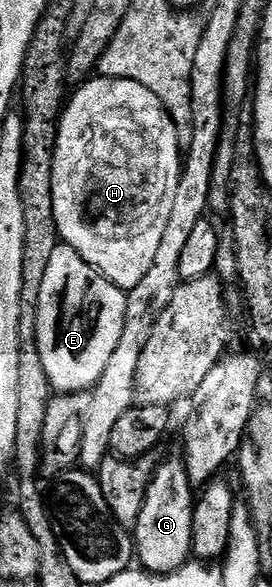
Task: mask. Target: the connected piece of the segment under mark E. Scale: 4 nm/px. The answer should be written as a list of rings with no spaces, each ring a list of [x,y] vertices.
[[[60,243],[49,258],[40,302],[36,312],[36,342],[41,366],[59,394],[83,394],[94,388],[105,374],[105,366],[125,326],[127,292],[111,284],[65,243]]]

